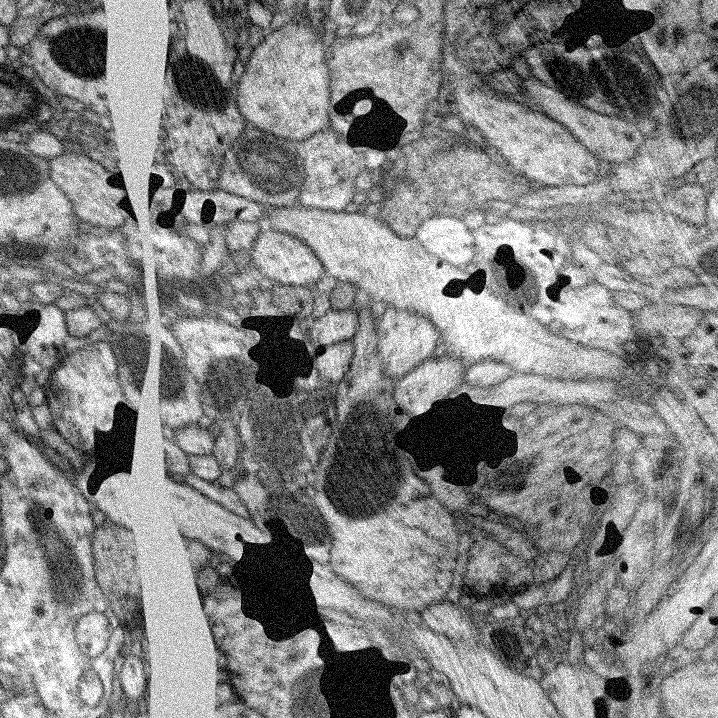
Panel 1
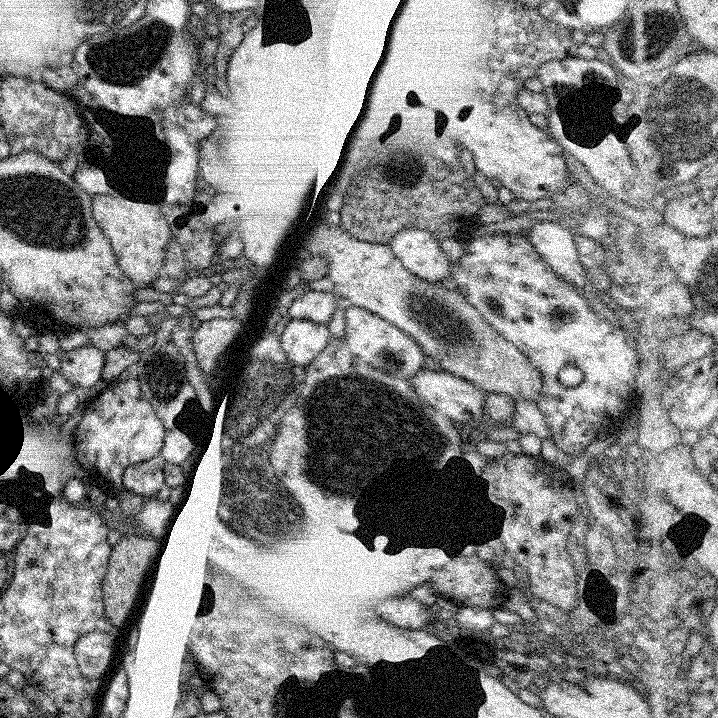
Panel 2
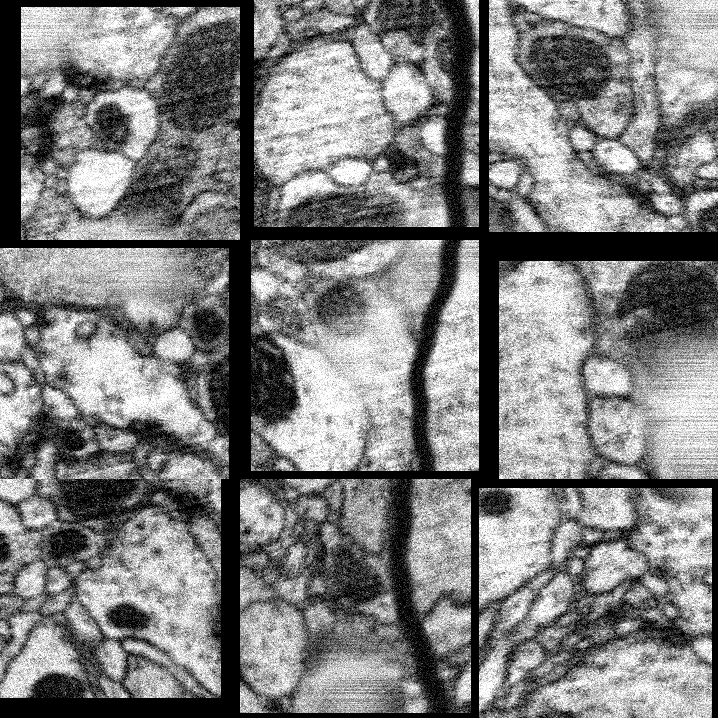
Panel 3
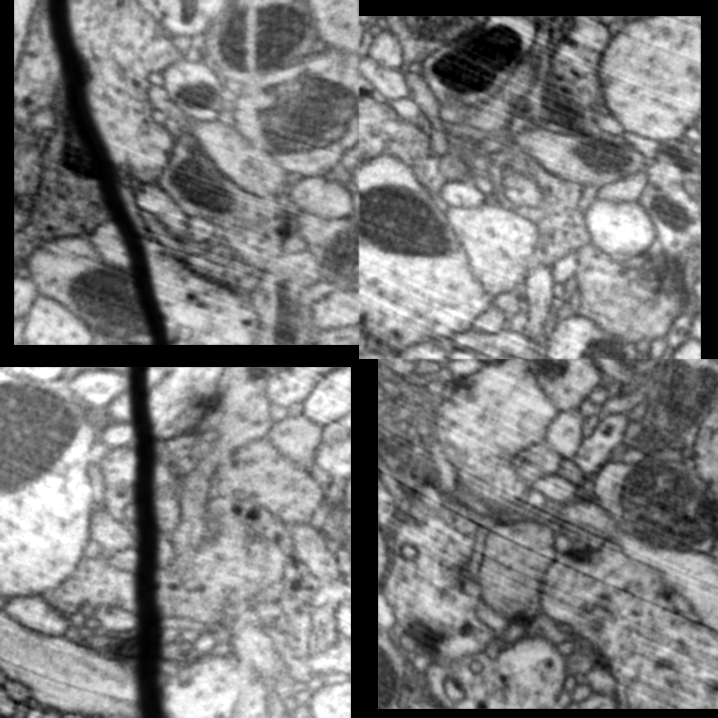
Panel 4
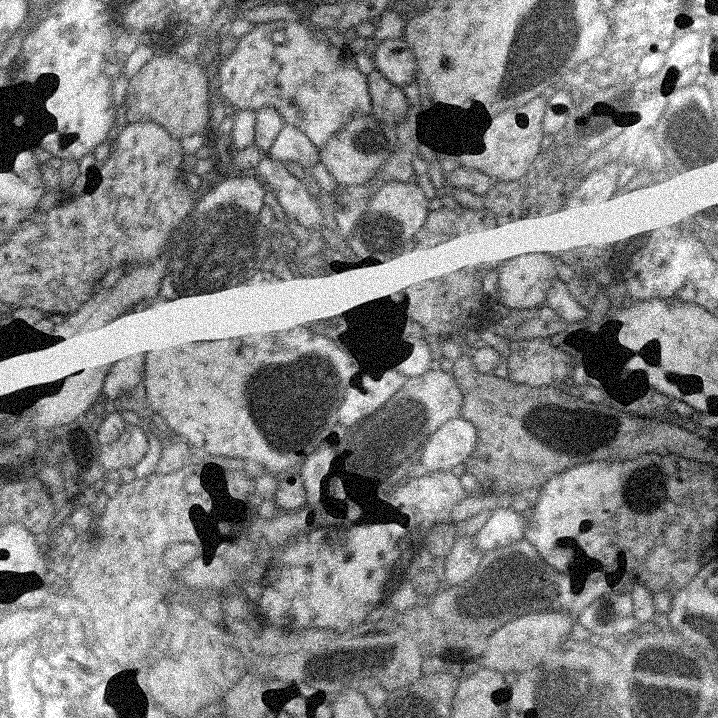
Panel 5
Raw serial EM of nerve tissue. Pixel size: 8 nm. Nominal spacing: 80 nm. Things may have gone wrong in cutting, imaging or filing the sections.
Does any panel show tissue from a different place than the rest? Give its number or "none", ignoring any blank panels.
3

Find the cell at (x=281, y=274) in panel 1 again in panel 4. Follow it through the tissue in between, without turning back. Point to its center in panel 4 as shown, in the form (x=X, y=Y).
(x=620, y=229)

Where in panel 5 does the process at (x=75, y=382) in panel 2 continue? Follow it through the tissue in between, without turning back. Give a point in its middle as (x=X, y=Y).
(x=394, y=58)

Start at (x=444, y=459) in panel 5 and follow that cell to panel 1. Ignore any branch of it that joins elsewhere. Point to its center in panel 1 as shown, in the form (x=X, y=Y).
(x=447, y=237)

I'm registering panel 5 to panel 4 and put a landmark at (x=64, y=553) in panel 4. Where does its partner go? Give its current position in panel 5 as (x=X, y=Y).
(x=172, y=416)

